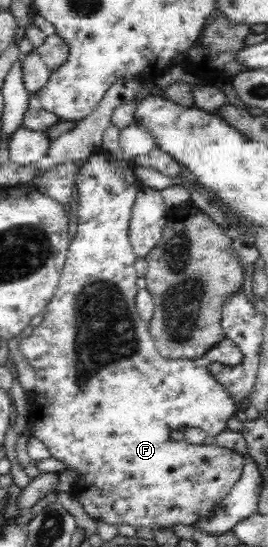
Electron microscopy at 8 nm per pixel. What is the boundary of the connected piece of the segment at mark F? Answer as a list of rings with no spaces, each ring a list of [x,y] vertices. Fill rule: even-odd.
[[[99,150],[86,155],[82,160],[82,165],[76,173],[75,191],[76,199],[79,202],[77,215],[79,222],[76,236],[67,251],[65,264],[61,270],[59,284],[53,293],[49,304],[42,310],[44,319],[37,325],[33,332],[25,338],[19,339],[19,350],[26,357],[28,365],[32,367],[35,375],[34,396],[32,397],[28,434],[38,439],[46,445],[51,457],[62,462],[66,470],[74,470],[78,474],[76,482],[76,496],[82,503],[84,511],[96,522],[106,523],[106,525],[117,527],[120,524],[130,525],[130,527],[151,527],[166,528],[172,530],[175,525],[194,525],[203,518],[207,518],[213,509],[221,504],[221,501],[228,495],[232,486],[236,484],[243,473],[243,466],[246,459],[234,450],[222,448],[218,445],[192,445],[186,441],[172,441],[170,434],[175,429],[198,427],[207,435],[214,435],[216,438],[220,433],[227,430],[227,422],[236,416],[235,403],[230,394],[220,386],[218,381],[212,378],[208,372],[210,363],[222,363],[222,365],[234,366],[242,361],[240,348],[224,338],[212,346],[200,359],[192,360],[169,360],[160,355],[155,346],[155,341],[149,332],[149,325],[144,321],[135,306],[135,297],[139,289],[136,286],[137,274],[134,269],[134,261],[137,256],[129,242],[128,229],[131,217],[131,209],[136,201],[136,197],[141,190],[142,183],[134,174],[134,164],[122,156],[112,156],[109,153]],[[116,499],[126,499],[130,501],[130,510],[125,515],[118,515],[112,510],[112,503]]]

